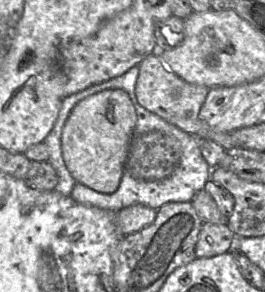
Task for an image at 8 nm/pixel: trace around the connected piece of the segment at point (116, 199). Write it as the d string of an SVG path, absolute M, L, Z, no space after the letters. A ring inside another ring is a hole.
M129 96L136 110L137 123L135 134L144 134L151 131L160 131L175 137L181 144L181 160L178 167L166 179L157 181L146 181L134 178L128 171L124 171L120 185L113 193L100 193L85 185L76 183L71 192L73 200L80 204L89 205L101 209L117 212L120 209L134 205L144 204L155 210L170 202L188 202L193 199L196 193L203 190L211 176L211 168L204 159L199 144L199 138L191 135L179 127L167 122L160 116L142 107L138 101L134 104L133 97Z

